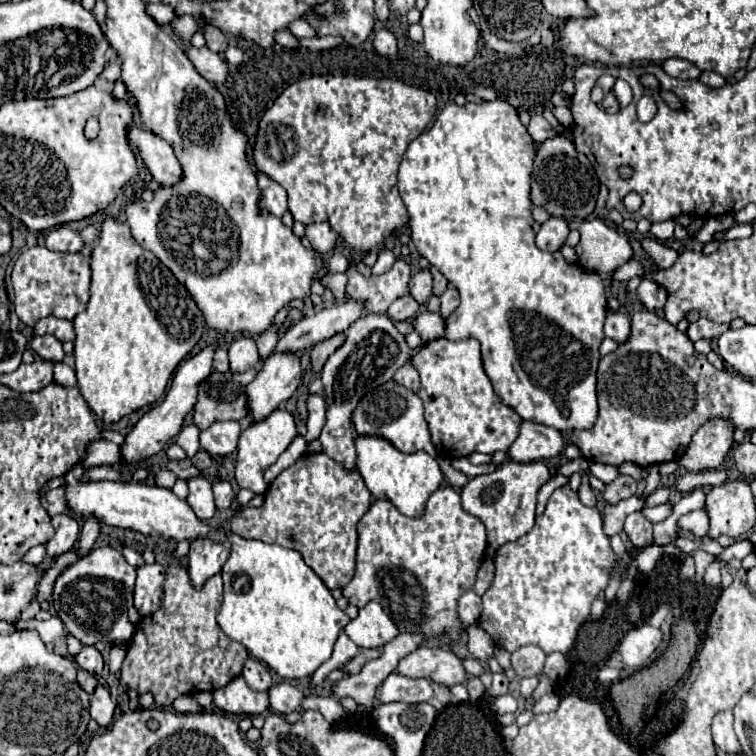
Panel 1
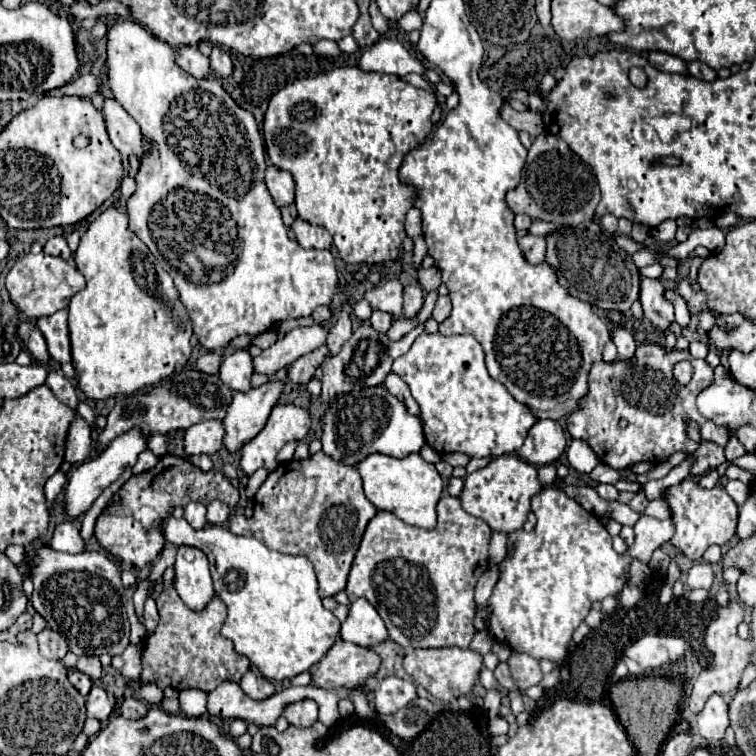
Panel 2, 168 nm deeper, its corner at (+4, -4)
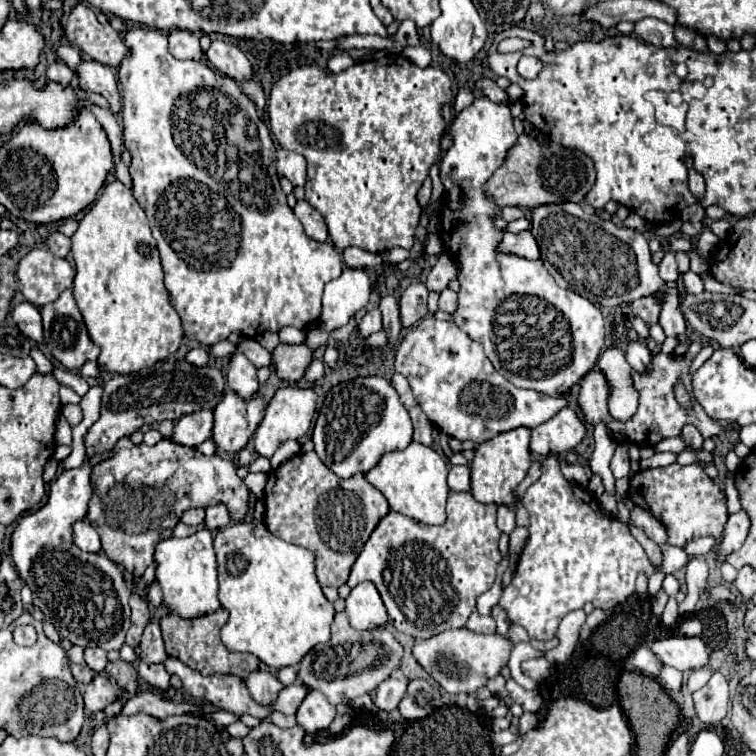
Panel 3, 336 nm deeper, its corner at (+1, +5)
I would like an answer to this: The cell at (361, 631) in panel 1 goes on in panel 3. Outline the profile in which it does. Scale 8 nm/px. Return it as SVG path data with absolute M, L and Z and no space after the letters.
M369 581L359 583L355 589L351 589L345 603L347 603L345 611L347 611L349 623L357 631L377 629L389 621L385 605L383 605L375 585L371 585Z

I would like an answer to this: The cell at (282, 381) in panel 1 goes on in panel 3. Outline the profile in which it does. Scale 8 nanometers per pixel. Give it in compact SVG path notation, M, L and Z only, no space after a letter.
M227 393L215 407L213 441L225 453L241 451L253 437L265 413L265 401L261 393L249 399L241 399L237 393Z

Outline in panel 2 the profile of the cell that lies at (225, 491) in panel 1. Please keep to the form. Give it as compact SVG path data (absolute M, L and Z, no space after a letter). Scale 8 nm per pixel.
M214 500L214 502L208 504L208 514L206 514L208 524L220 526L220 524L224 524L228 520L228 516L230 516L230 508L226 504L222 504L220 500Z

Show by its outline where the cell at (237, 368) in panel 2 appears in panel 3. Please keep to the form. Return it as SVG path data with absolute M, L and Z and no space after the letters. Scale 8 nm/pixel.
M235 353L231 357L227 367L227 383L241 397L251 397L259 389L257 369L243 353Z

